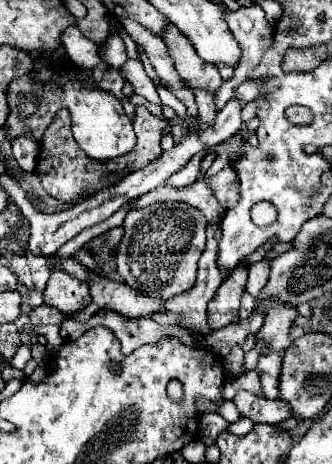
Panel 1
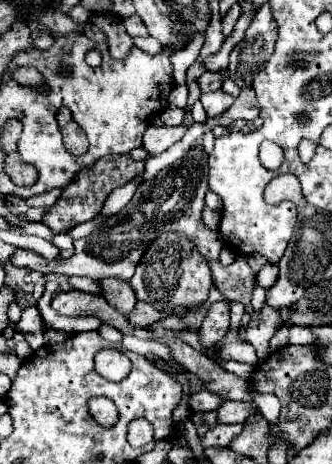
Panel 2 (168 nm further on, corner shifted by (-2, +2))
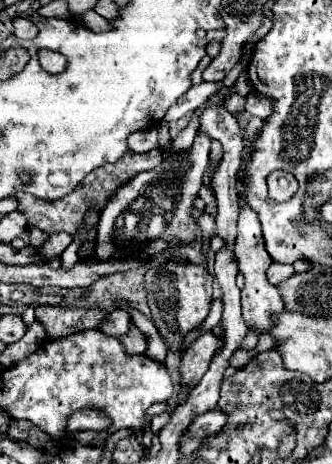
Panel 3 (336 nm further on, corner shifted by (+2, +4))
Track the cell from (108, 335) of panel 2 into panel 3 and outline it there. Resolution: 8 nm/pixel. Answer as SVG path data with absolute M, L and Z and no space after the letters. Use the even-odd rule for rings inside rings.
M131 323L129 331L125 335L121 335L119 341L123 343L125 353L129 353L129 355L143 355L147 351L147 335L141 333L141 329L135 323Z

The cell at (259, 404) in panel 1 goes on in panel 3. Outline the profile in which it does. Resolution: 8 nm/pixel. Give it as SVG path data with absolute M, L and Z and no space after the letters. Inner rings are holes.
M209 411L209 413L197 415L193 419L193 423L189 425L187 433L191 437L209 437L209 435L219 433L225 423L227 423L227 419L225 419L225 415L221 411Z

